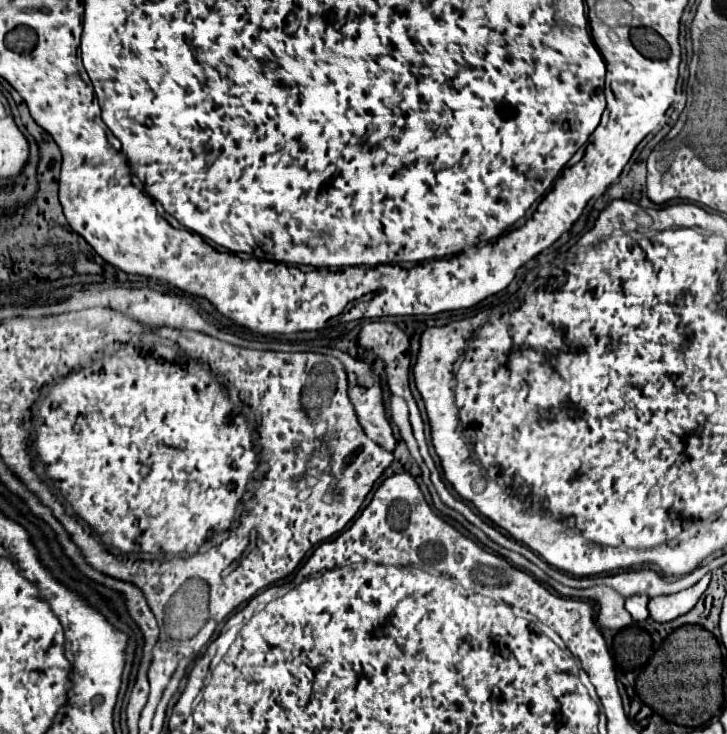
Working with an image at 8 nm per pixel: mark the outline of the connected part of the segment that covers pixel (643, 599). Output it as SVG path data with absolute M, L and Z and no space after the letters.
M632 595L626 599L626 611L632 615L634 621L644 621L648 619L648 595Z

